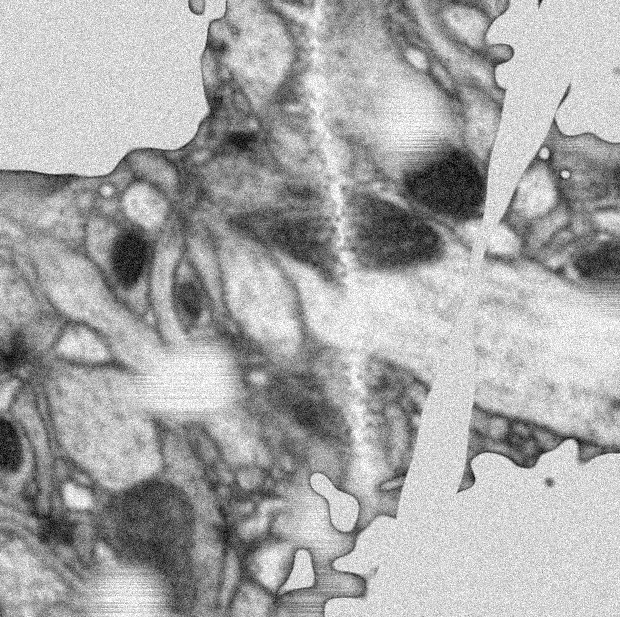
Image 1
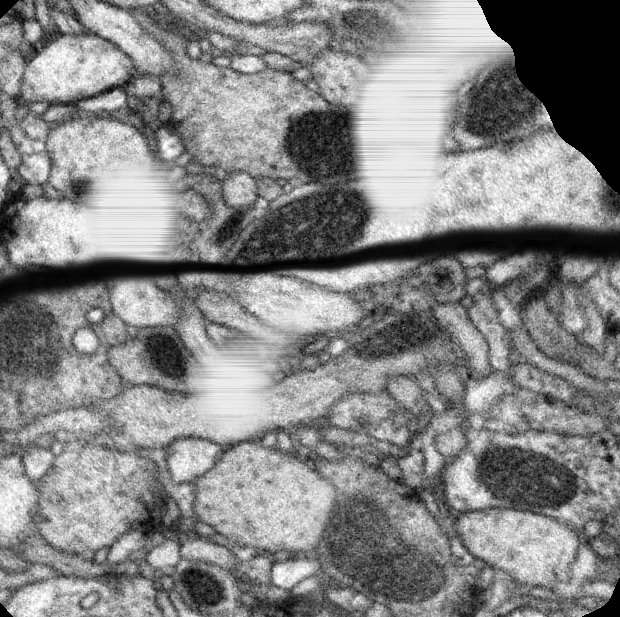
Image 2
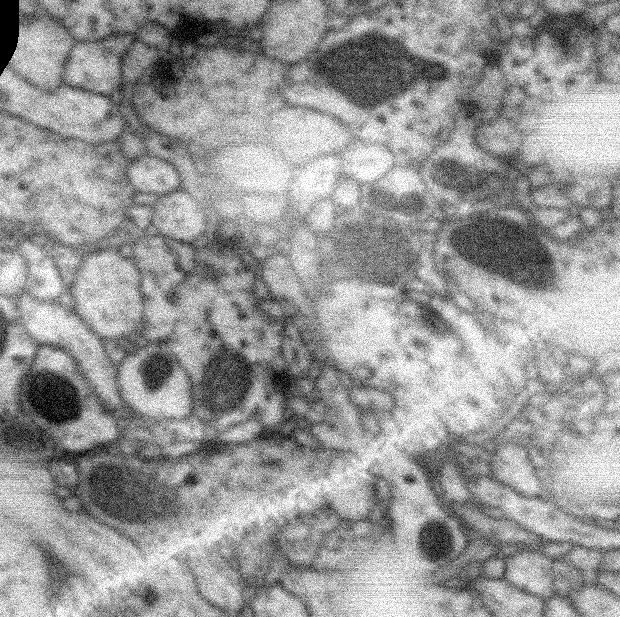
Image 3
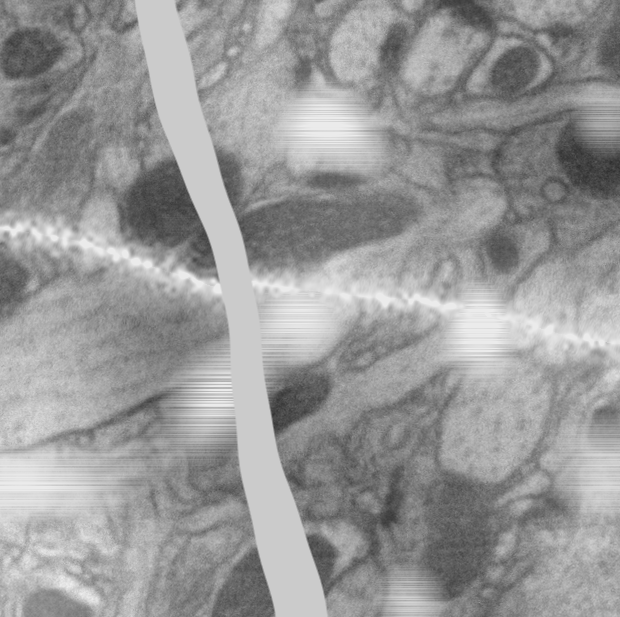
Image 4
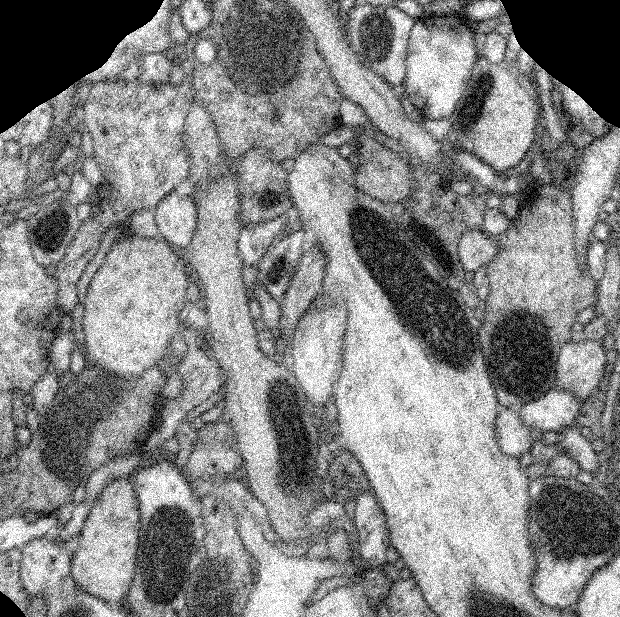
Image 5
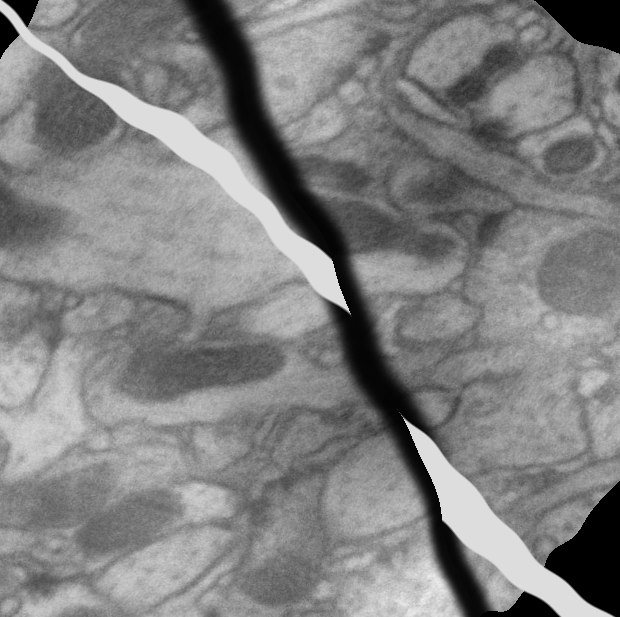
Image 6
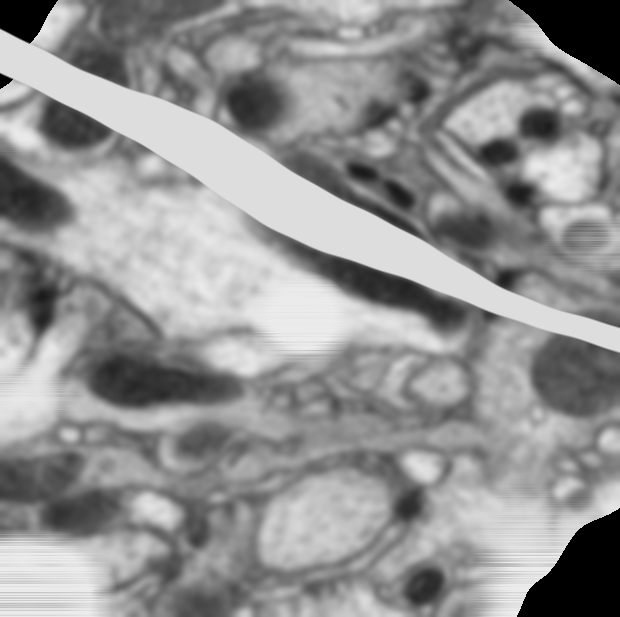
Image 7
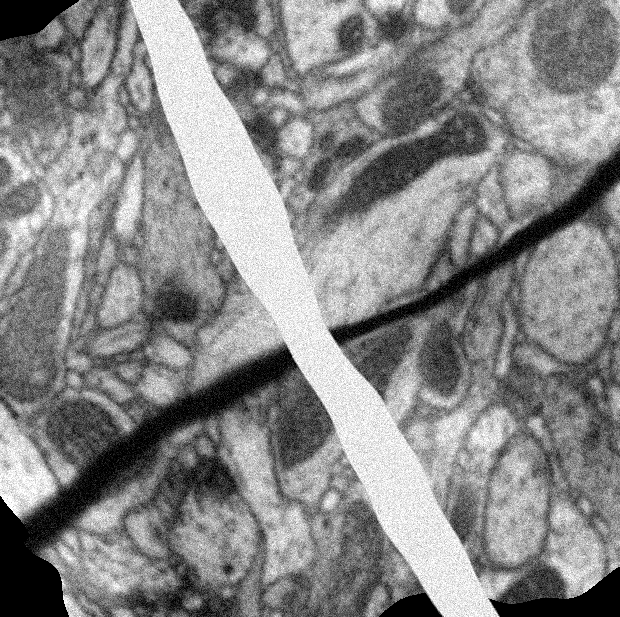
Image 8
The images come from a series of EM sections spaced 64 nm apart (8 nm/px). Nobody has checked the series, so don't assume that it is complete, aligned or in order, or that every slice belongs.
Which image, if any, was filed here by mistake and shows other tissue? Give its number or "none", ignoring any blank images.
3

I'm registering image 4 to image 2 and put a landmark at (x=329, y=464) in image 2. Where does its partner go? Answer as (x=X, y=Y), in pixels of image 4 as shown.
(x=424, y=440)

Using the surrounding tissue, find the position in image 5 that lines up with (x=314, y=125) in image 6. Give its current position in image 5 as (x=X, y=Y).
(x=478, y=252)

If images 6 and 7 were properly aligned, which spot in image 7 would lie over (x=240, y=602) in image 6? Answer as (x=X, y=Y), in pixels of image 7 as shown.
(x=160, y=616)

